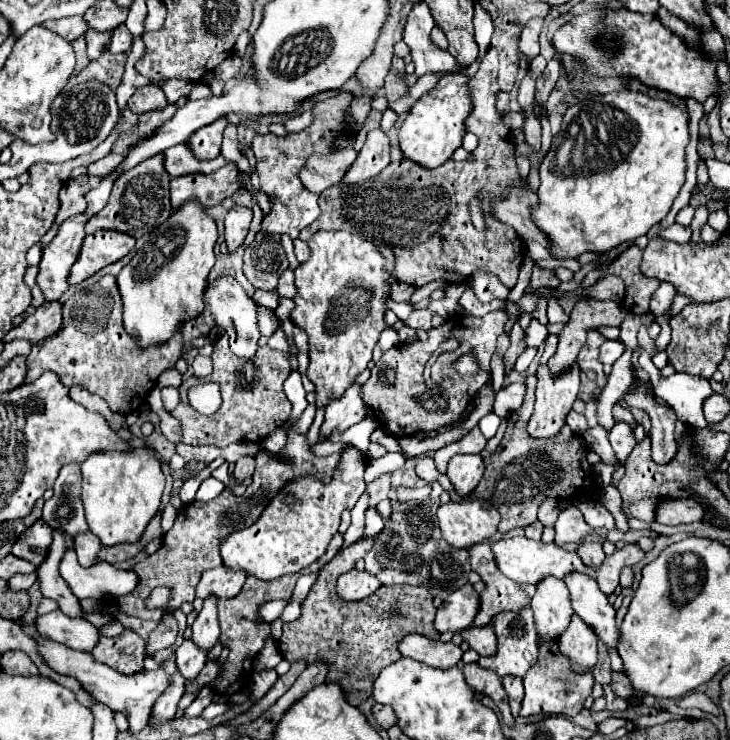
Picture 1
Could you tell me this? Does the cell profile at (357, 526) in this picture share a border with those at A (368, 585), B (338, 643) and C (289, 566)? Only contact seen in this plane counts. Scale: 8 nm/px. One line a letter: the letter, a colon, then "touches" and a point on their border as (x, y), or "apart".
A: apart
B: touches (350, 544)
C: touches (358, 499)

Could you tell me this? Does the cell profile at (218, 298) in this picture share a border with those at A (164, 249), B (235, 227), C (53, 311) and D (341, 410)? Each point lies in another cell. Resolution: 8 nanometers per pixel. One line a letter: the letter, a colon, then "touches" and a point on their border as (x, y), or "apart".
A: touches (202, 295)
B: apart
C: apart
D: apart

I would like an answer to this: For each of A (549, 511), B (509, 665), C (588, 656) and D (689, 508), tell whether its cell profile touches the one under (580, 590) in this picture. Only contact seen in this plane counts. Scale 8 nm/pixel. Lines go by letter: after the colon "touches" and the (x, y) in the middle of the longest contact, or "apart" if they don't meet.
A: apart
B: apart
C: touches (589, 625)
D: apart

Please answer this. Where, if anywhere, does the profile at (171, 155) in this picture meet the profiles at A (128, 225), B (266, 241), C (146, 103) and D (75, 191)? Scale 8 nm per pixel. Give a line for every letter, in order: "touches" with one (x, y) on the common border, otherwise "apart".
A: touches (165, 166)
B: apart
C: apart
D: apart

